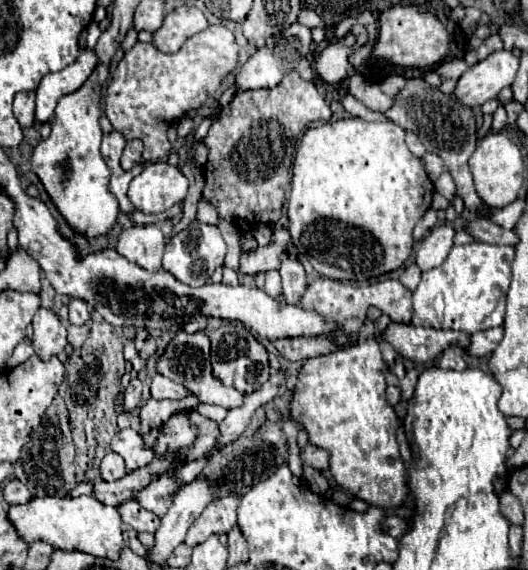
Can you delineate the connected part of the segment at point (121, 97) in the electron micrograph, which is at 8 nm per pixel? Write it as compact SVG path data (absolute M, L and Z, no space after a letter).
M211 25L193 35L177 53L171 55L159 51L153 43L135 43L135 47L125 53L107 87L107 119L125 139L143 141L143 159L147 163L163 161L171 151L167 139L169 125L183 117L185 111L201 107L205 99L219 89L221 81L237 67L237 51L239 47L233 33L223 25Z

